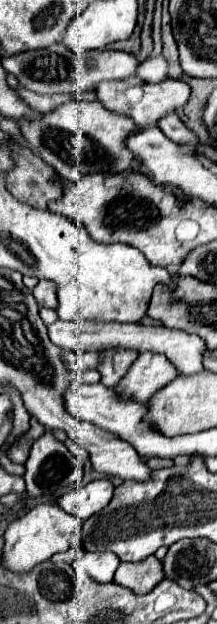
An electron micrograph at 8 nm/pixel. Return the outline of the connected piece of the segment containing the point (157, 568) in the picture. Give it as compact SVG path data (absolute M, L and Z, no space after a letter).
M149 556L143 562L123 562L115 572L115 584L125 586L135 594L149 594L157 582L165 578L163 566L155 556Z

